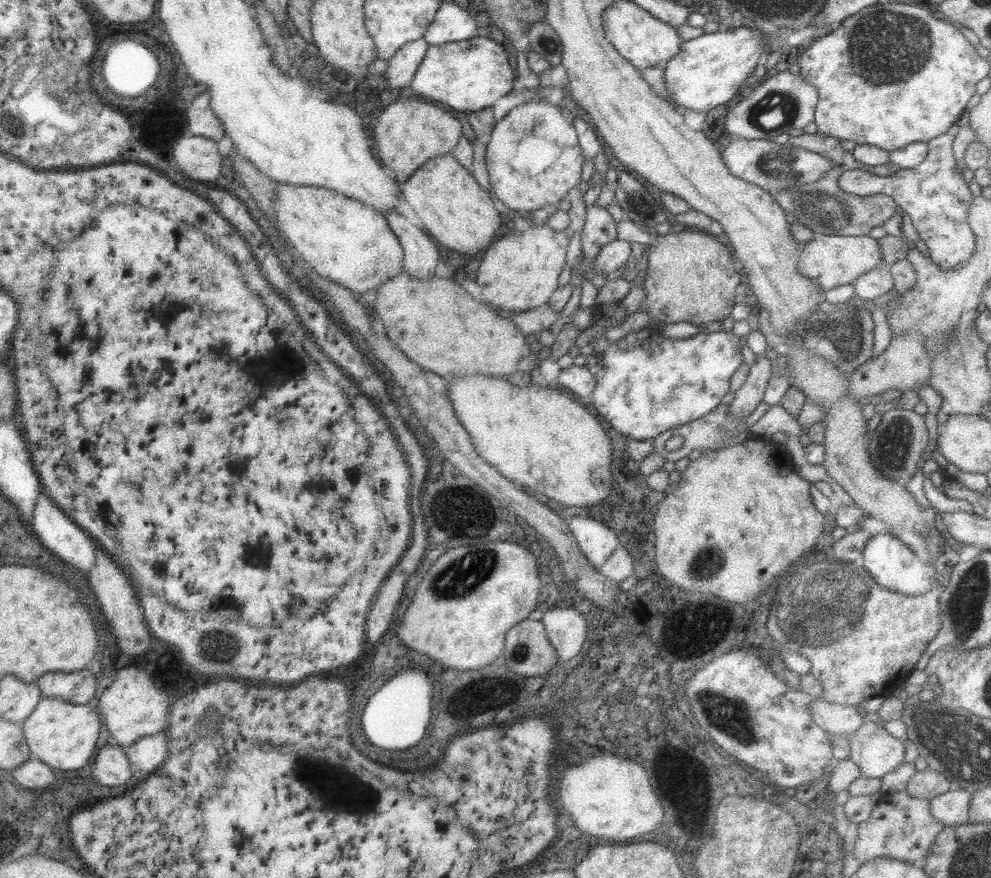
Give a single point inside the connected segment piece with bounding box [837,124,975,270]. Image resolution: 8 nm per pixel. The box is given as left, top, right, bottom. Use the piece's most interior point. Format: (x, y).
(934, 194)

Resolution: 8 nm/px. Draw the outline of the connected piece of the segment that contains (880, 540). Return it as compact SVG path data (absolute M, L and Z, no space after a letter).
M886 530L865 541L863 559L863 567L871 574L874 582L886 590L904 594L904 596L918 596L935 584L934 565L920 560L908 545Z

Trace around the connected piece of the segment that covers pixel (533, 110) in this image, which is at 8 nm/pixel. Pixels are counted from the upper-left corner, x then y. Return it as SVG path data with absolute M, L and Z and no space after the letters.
M532 99L512 108L494 125L486 147L489 183L496 198L516 212L558 205L581 181L585 157L576 140L573 121L563 116L560 106Z

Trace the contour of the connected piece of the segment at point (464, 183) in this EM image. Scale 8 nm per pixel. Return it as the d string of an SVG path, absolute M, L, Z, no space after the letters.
M451 153L426 161L399 185L399 190L422 221L424 231L432 234L432 238L442 246L453 250L461 264L492 243L502 223L502 213L495 208L489 192Z

